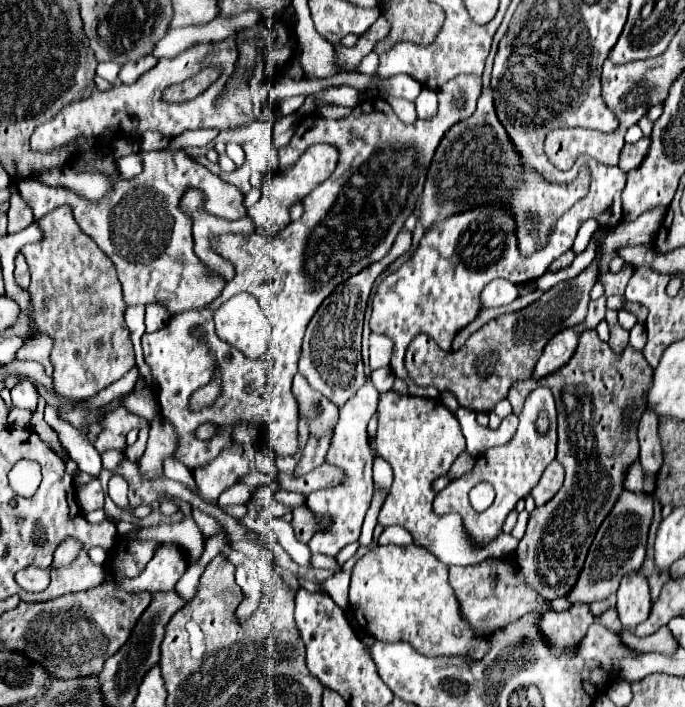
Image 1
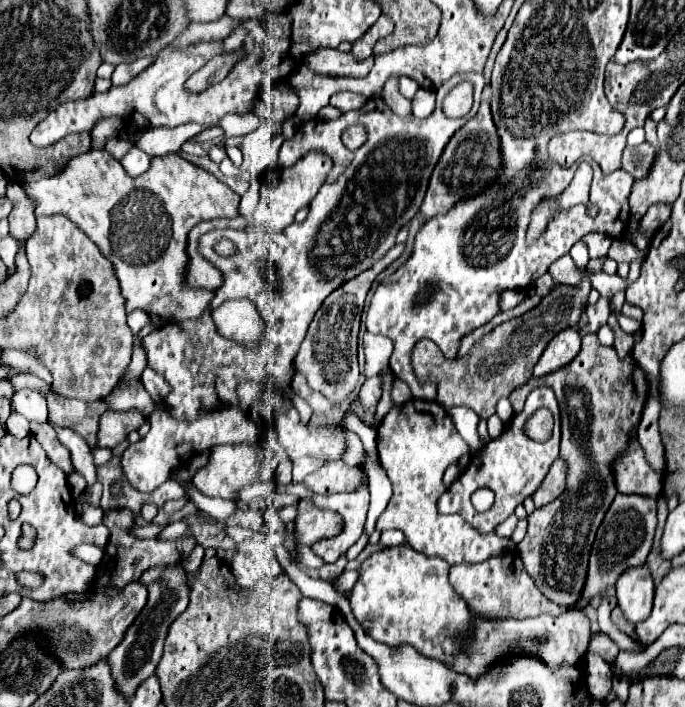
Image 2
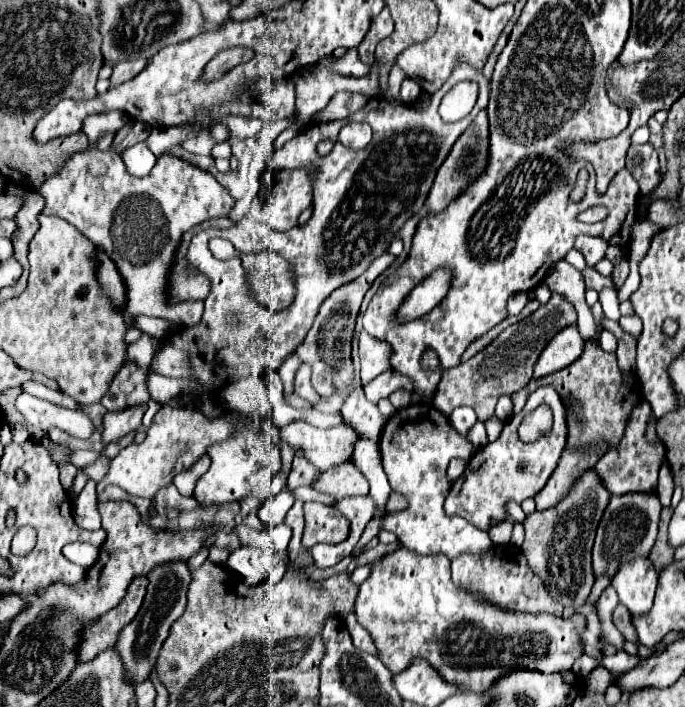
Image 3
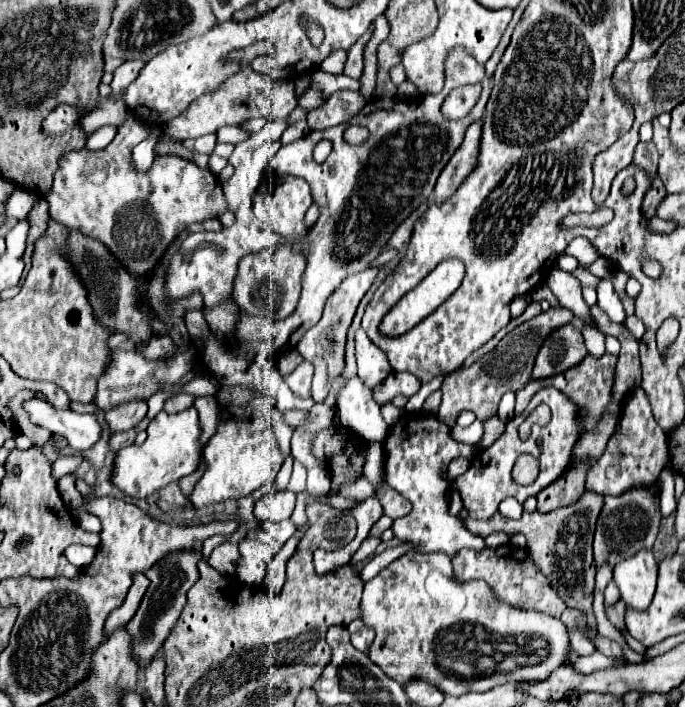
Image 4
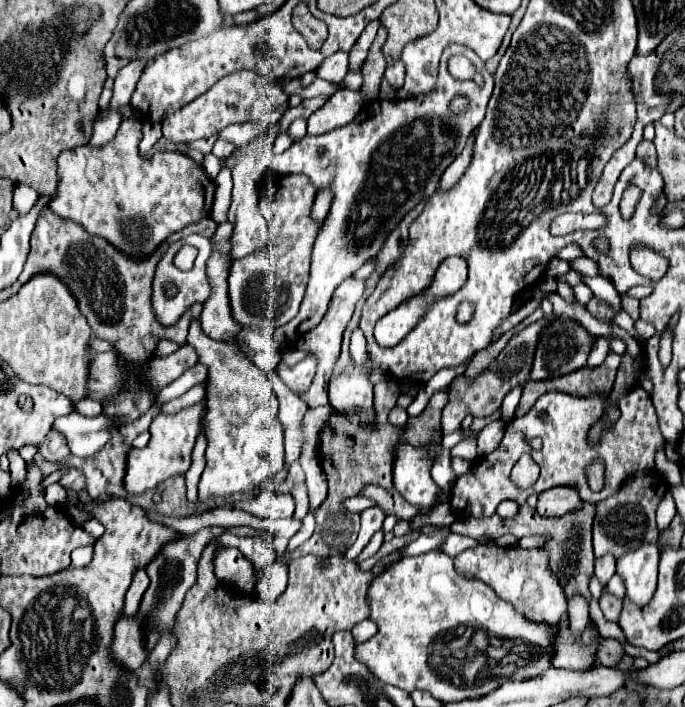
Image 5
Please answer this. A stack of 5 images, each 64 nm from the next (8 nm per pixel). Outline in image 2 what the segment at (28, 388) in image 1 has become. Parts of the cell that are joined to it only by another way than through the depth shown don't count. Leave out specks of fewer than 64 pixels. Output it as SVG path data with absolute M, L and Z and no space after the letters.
M18 390L12 398L12 404L14 404L14 410L18 414L22 414L24 418L28 420L34 420L34 422L40 422L44 424L46 418L48 418L48 404L46 404L46 398L38 392L32 392L32 390Z

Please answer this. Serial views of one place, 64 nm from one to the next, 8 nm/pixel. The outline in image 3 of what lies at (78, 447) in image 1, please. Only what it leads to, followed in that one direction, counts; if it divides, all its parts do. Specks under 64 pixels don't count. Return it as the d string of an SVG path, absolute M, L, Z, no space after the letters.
M88 480L86 488L80 492L74 503L74 518L78 526L86 530L100 530L101 516L96 510L96 502L98 502L96 482Z

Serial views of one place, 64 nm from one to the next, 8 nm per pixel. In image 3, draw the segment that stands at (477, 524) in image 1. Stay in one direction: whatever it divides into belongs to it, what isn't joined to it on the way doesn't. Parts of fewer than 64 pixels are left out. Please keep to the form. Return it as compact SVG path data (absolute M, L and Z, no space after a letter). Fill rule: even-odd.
M552 386L538 388L536 392L530 394L524 410L520 414L512 416L510 422L506 422L500 438L496 442L490 442L484 448L476 450L476 454L470 458L468 468L464 470L464 474L450 488L444 510L450 516L456 514L456 516L462 516L462 518L470 520L470 524L474 524L476 528L488 530L492 520L504 520L506 518L504 504L508 500L522 502L526 498L534 498L534 494L538 494L544 488L544 484L552 476L554 468L558 466L560 454L566 448L566 436L568 436L566 408L564 408L558 392ZM540 404L548 404L552 408L552 412L554 412L552 430L548 434L540 436L534 442L520 442L516 432L518 432L518 426L520 426L522 418ZM520 464L526 464L526 468L520 468Z

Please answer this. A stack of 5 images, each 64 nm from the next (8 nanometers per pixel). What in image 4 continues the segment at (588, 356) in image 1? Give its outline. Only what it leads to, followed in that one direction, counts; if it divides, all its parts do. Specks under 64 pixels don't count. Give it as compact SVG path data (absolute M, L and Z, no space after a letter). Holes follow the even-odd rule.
M604 354L604 358L596 360L596 358L588 358L586 362L580 362L580 366L574 366L572 370L566 370L560 376L552 376L552 378L542 378L542 380L530 380L528 386L524 390L520 390L516 394L516 404L514 413L520 415L526 406L528 406L528 392L538 392L544 386L552 386L558 388L562 394L566 394L568 398L572 398L572 402L576 402L582 408L582 430L590 430L604 414L604 408L608 406L608 398L612 396L612 384L614 384L614 368L616 368L616 356L614 354ZM584 492L580 502L548 514L524 512L520 520L510 520L497 512L488 520L464 520L464 526L468 532L472 530L472 534L478 534L482 538L499 531L506 532L508 536L524 534L528 540L528 552L536 558L536 566L540 566L542 574L550 578L552 588L560 594L560 598L568 606L586 612L588 618L594 618L592 590L594 590L596 564L592 558L592 538L602 502L604 498L600 498L598 494Z

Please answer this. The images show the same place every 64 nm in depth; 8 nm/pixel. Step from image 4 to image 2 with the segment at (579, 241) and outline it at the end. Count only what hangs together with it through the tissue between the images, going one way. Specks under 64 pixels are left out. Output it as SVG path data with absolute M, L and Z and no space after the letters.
M588 234L582 238L588 246L588 256L590 258L604 258L612 240L606 234Z

